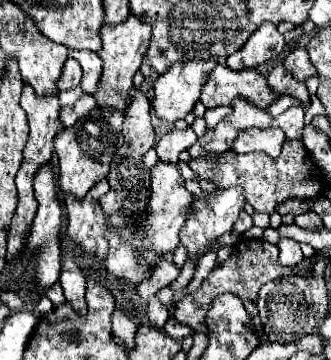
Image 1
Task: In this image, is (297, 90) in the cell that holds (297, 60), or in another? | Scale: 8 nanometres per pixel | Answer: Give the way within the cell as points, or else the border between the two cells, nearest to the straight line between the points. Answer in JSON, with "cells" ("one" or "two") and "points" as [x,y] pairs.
{"cells":"two","points":[[279,61],[283,65],[283,68],[287,71],[287,74],[289,76],[292,76],[295,80],[298,80],[299,82],[304,82]]}

